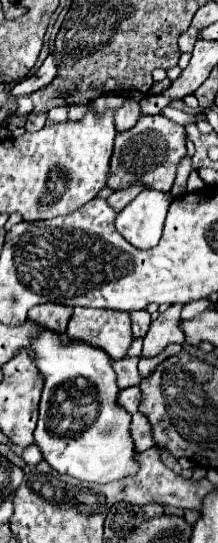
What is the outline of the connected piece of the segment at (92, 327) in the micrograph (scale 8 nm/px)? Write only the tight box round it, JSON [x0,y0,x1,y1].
[66,308,132,360]

